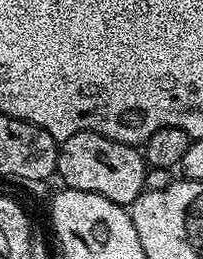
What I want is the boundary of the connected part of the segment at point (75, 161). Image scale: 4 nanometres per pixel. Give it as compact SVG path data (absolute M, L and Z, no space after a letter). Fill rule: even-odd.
M92 130L77 132L62 139L59 148L57 178L58 181L63 181L62 185L66 189L93 192L124 208L130 207L131 202L143 193L148 169L147 160L138 145L118 142Z

